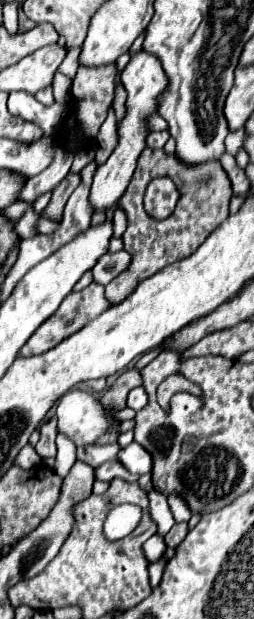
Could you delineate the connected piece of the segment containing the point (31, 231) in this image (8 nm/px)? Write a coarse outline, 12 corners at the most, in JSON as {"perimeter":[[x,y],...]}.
{"perimeter":[[26,211],[16,221],[16,231],[22,239],[38,235],[36,211]]}

